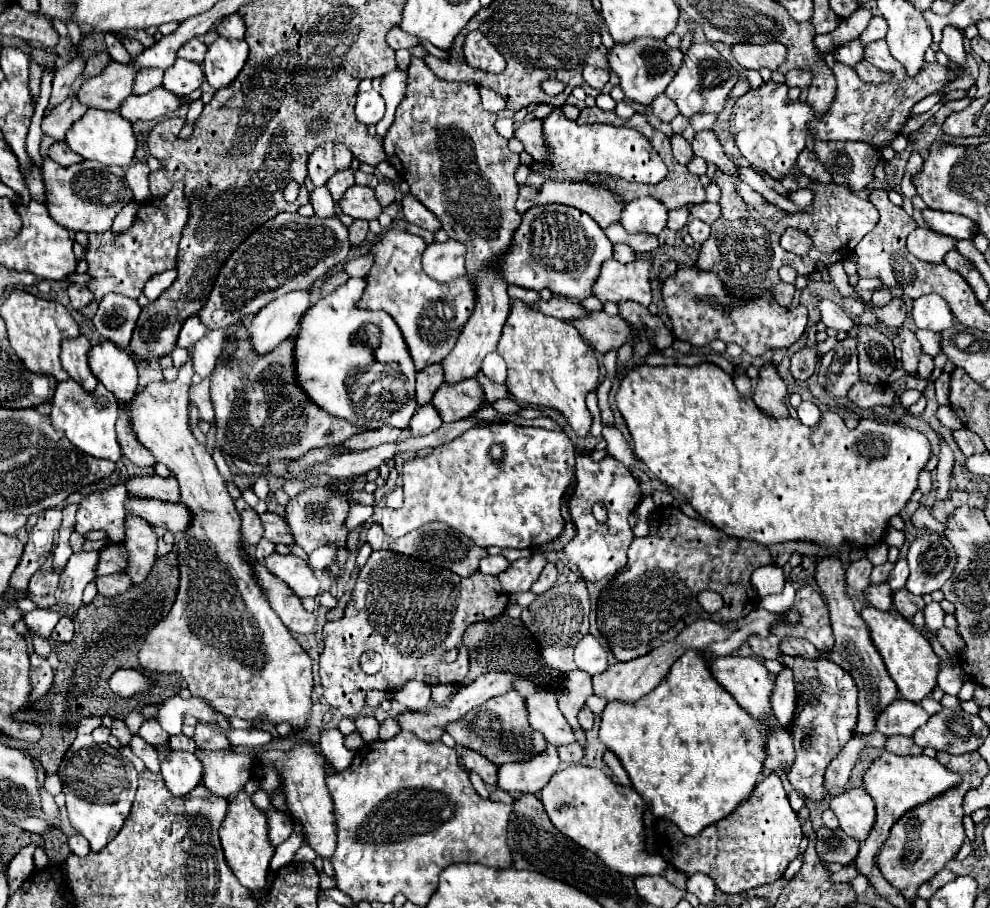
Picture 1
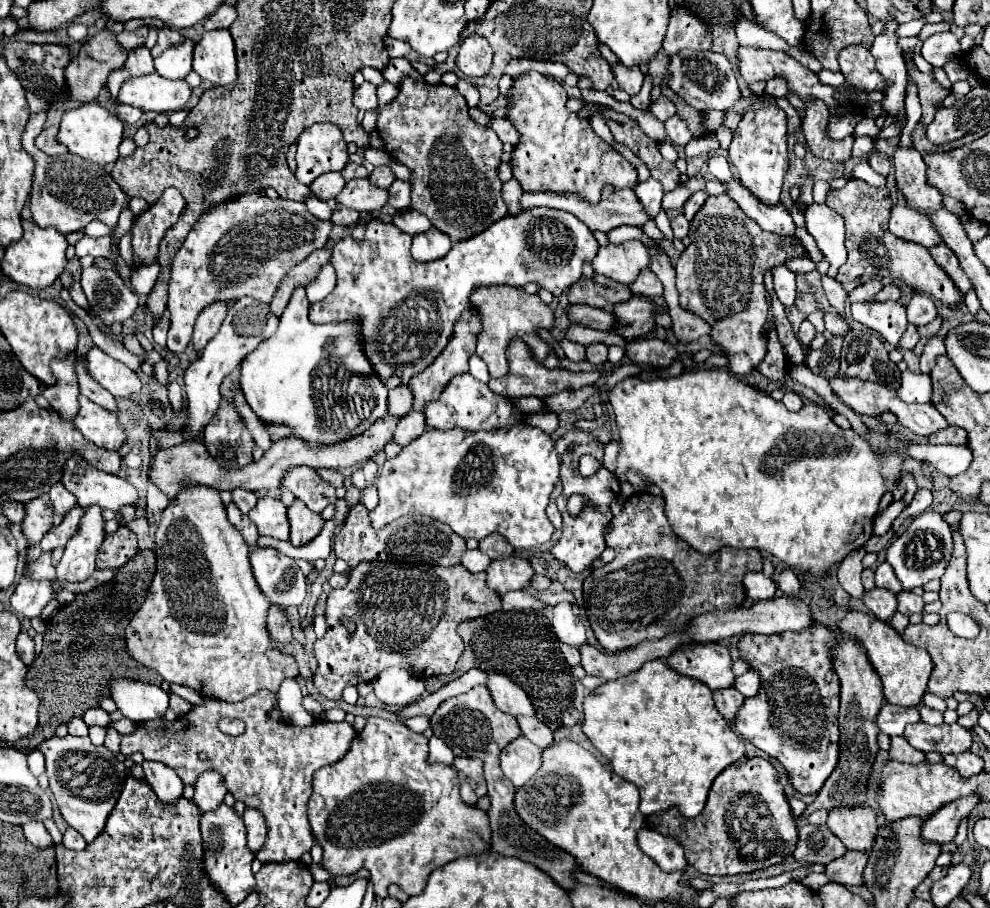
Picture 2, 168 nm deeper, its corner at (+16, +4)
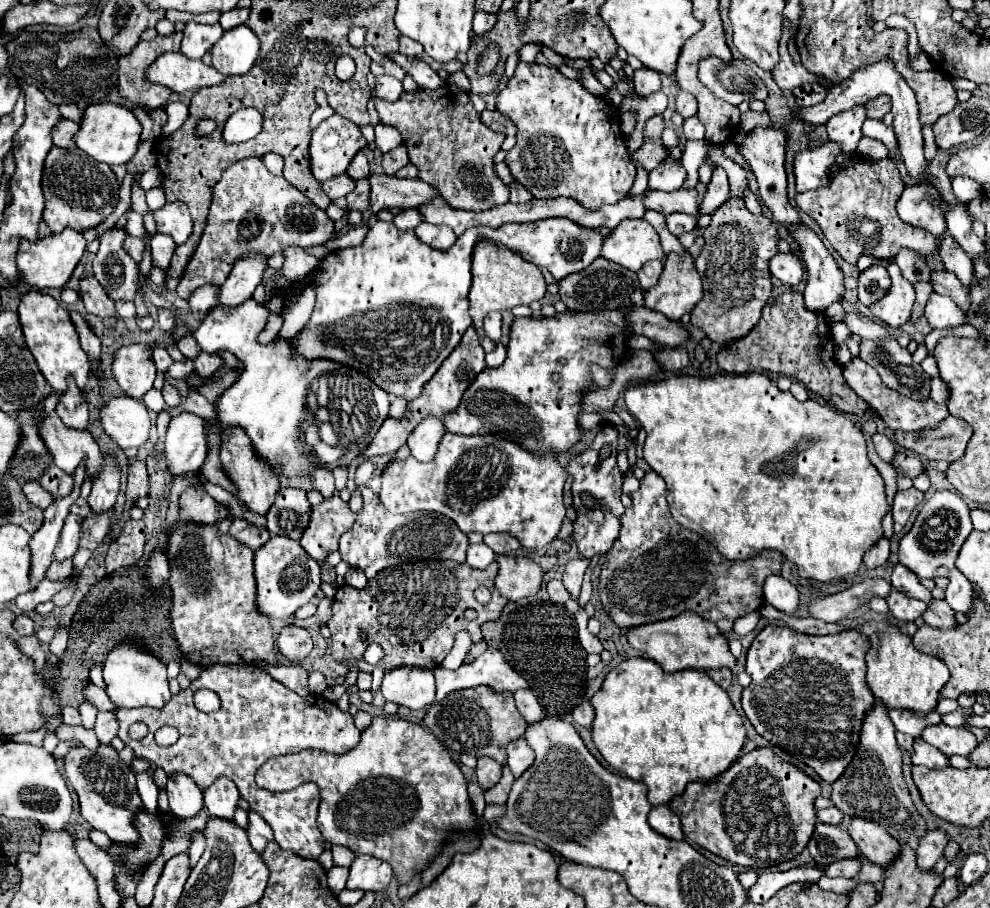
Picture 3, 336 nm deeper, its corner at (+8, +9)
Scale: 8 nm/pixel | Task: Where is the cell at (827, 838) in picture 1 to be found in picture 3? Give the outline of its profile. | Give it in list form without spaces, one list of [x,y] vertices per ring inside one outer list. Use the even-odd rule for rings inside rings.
[[[824,822],[816,824],[816,830],[808,842],[808,852],[814,862],[830,864],[840,858],[852,858],[858,854],[858,848],[850,834],[840,826],[830,826]]]

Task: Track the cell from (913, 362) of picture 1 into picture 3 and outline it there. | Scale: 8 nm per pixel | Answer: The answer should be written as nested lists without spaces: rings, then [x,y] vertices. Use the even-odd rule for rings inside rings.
[[[894,262],[888,266],[888,270],[892,278],[890,290],[882,300],[878,300],[876,304],[870,304],[868,308],[878,320],[886,322],[892,328],[900,328],[910,320],[912,304],[914,304],[914,286],[902,278],[900,268]]]

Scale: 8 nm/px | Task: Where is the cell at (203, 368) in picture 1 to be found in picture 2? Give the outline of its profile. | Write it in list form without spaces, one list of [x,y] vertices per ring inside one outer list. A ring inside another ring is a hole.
[[[216,301],[216,303],[210,303],[208,307],[204,307],[204,311],[196,319],[194,335],[192,335],[196,351],[202,351],[204,345],[218,333],[222,321],[226,319],[226,313],[228,313],[226,301]]]

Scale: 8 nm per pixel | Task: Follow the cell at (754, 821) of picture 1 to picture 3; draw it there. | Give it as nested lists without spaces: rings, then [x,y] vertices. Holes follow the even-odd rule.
[[[756,748],[748,754],[742,754],[732,768],[716,780],[716,784],[688,784],[680,796],[668,802],[668,806],[680,818],[684,836],[690,844],[702,846],[704,850],[732,864],[762,870],[792,860],[806,848],[816,824],[816,796],[820,796],[820,784],[816,780],[776,756],[770,748]]]

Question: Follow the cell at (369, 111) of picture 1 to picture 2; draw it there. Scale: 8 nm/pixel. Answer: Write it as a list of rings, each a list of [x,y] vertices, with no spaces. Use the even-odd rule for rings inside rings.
[[[362,83],[356,93],[354,93],[354,105],[360,111],[368,111],[368,109],[376,109],[378,107],[378,99],[376,99],[376,85],[372,83]]]

